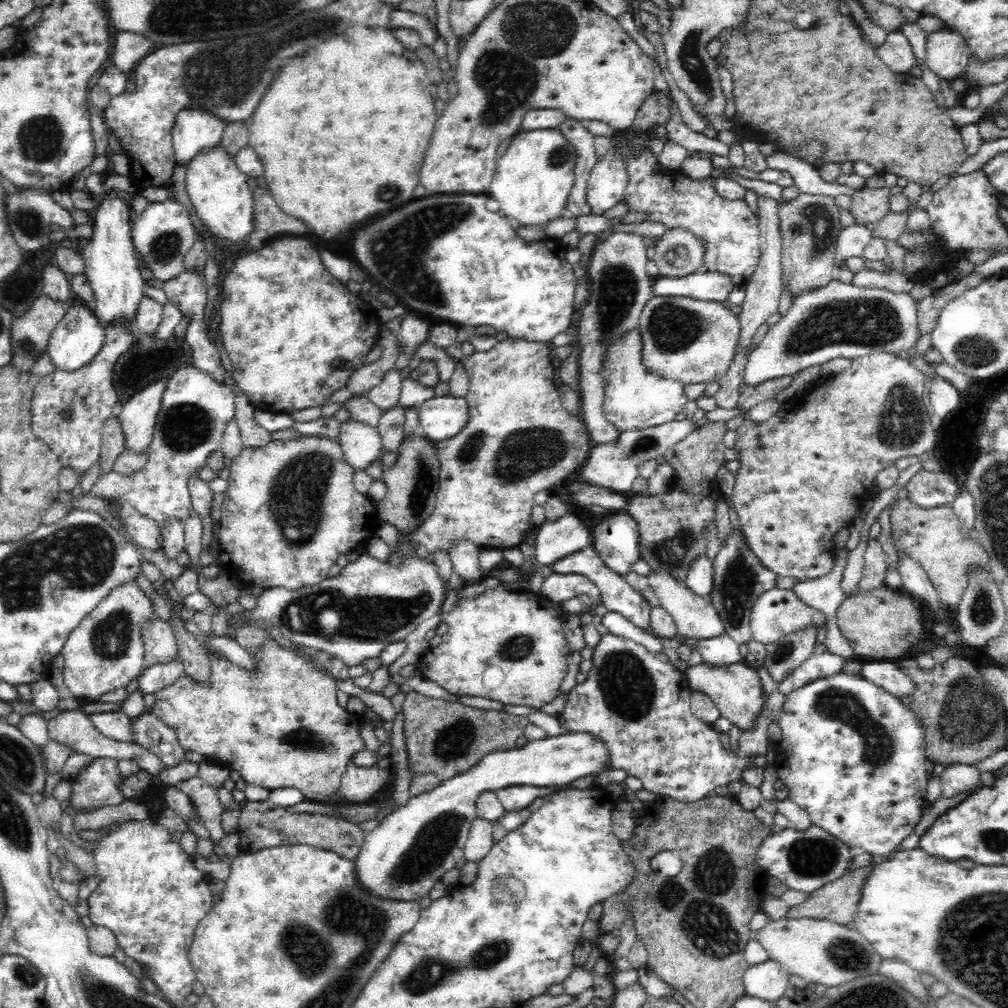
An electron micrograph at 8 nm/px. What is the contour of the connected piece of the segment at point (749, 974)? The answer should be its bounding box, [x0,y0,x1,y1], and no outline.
[743,959,789,1004]

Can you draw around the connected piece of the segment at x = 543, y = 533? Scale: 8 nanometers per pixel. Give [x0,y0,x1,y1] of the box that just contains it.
[532,513,591,567]

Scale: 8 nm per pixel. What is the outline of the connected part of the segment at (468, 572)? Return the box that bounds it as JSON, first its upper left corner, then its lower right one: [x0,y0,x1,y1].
[449,541,489,586]

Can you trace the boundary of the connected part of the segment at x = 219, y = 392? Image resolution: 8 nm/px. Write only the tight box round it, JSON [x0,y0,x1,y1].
[86,367,235,530]

